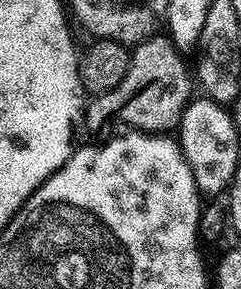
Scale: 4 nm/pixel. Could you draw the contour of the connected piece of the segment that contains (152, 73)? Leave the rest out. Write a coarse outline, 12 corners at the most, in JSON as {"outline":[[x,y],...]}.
{"outline":[[168,36],[132,47],[115,88],[88,103],[146,132],[169,132],[194,97]]}

